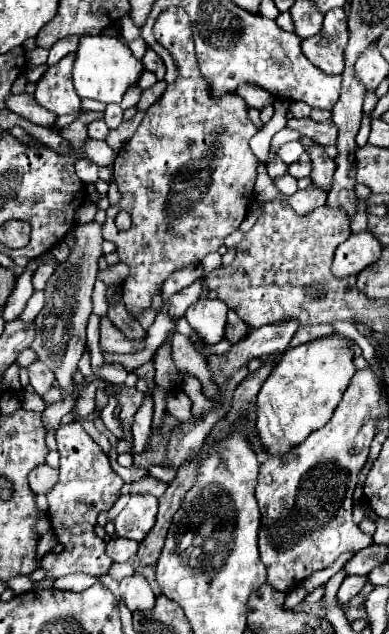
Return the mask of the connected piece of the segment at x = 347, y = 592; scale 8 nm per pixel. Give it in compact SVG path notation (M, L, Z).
M362 575L362 577L346 577L344 579L344 583L340 585L340 595L338 595L338 601L340 603L348 603L354 595L358 595L358 591L362 589L362 585L368 581L368 577L366 575Z

